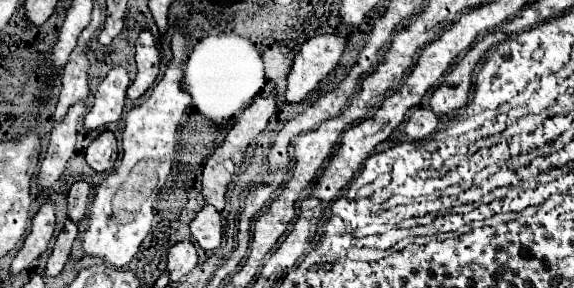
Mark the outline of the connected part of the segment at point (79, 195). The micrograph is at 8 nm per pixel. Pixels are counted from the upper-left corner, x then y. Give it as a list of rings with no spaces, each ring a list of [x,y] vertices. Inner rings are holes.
[[[78,181],[68,191],[68,219],[78,223],[88,207],[90,201],[90,185],[86,181]]]

